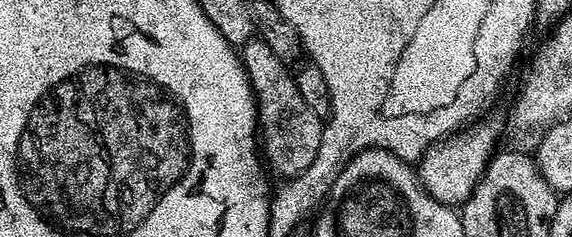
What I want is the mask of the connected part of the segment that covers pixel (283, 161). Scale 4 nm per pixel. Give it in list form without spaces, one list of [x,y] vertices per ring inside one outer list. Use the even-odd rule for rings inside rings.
[[[259,39],[248,41],[242,47],[242,64],[248,72],[252,91],[256,94],[258,133],[262,138],[262,157],[267,168],[273,174],[276,172],[284,177],[280,179],[300,176],[318,155],[325,122],[314,115],[306,99],[302,99],[302,91],[298,91],[293,70],[280,61],[274,51],[270,51],[266,42]]]

